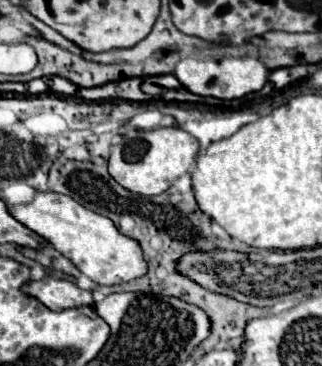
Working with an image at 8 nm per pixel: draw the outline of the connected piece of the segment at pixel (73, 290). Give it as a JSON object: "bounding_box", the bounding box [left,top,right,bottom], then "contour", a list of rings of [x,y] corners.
{"bounding_box":[23,276,93,312],"contour":[[[49,276],[39,282],[31,282],[29,286],[23,286],[23,292],[31,298],[37,298],[41,304],[55,312],[93,304],[91,292],[77,288],[77,284],[69,280],[55,280]]]}

